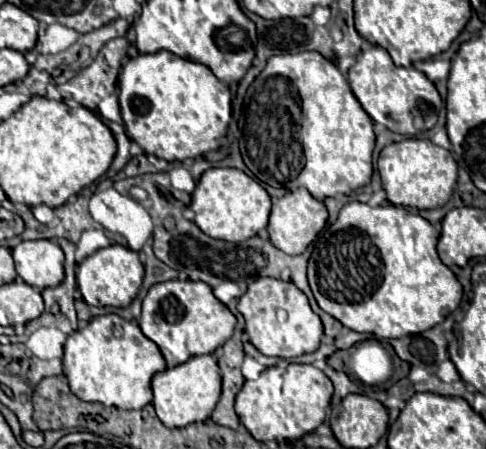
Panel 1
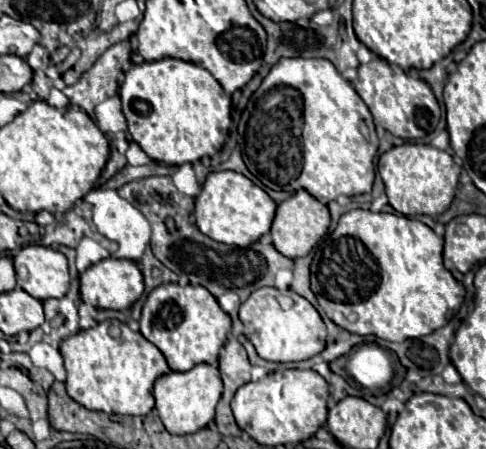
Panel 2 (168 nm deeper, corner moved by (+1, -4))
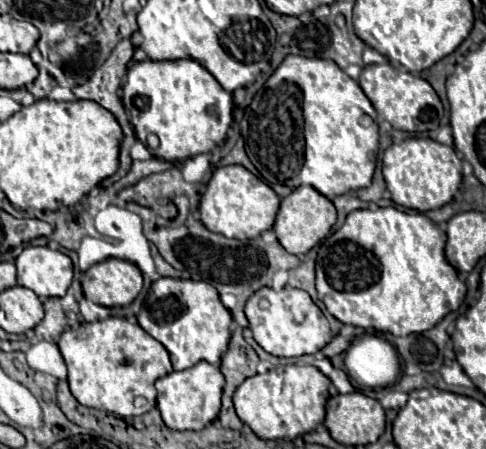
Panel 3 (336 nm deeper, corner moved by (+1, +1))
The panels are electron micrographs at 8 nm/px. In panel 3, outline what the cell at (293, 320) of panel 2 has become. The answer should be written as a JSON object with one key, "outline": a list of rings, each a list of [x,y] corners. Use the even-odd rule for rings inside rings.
{"outline":[[[284,288],[280,292],[276,290],[260,290],[246,302],[246,318],[250,322],[250,330],[254,334],[254,340],[272,356],[304,356],[304,354],[316,354],[330,342],[330,324],[322,310],[312,302],[312,298],[306,292],[300,292],[296,288]],[[260,298],[268,300],[268,306],[260,306]]]}

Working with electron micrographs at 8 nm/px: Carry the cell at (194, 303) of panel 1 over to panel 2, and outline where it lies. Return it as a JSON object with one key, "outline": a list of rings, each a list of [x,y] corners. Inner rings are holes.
{"outline":[[[158,285],[148,295],[140,317],[140,333],[164,353],[172,371],[190,371],[200,363],[214,365],[230,327],[230,315],[222,311],[214,295],[200,285]]]}

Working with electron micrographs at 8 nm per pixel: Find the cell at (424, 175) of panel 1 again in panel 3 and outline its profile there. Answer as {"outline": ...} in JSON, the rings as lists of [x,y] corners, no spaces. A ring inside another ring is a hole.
{"outline":[[[406,138],[400,144],[386,148],[384,156],[384,180],[398,206],[408,210],[436,210],[448,204],[462,182],[462,160],[450,146],[444,146],[432,138]]]}

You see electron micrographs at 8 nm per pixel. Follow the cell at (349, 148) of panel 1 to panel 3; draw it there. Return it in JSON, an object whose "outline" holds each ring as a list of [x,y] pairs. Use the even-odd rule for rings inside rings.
{"outline":[[[288,54],[270,76],[268,84],[276,82],[292,82],[304,96],[304,164],[296,183],[308,184],[330,200],[334,196],[370,186],[379,148],[378,114],[358,82],[346,76],[332,60],[294,54]]]}

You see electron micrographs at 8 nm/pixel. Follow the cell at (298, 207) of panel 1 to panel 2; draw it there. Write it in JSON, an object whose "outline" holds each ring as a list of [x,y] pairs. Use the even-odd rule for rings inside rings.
{"outline":[[[298,189],[292,197],[282,201],[276,209],[276,219],[272,223],[272,243],[274,247],[290,259],[298,259],[310,253],[310,249],[326,235],[330,227],[330,213],[328,207],[316,201],[306,189]]]}

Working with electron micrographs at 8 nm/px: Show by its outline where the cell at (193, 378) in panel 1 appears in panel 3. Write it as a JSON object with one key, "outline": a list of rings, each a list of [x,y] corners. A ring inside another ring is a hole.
{"outline":[[[198,362],[188,370],[166,374],[156,382],[158,410],[162,414],[164,424],[172,430],[200,430],[208,426],[220,412],[222,386],[224,386],[222,372],[208,362]]]}

